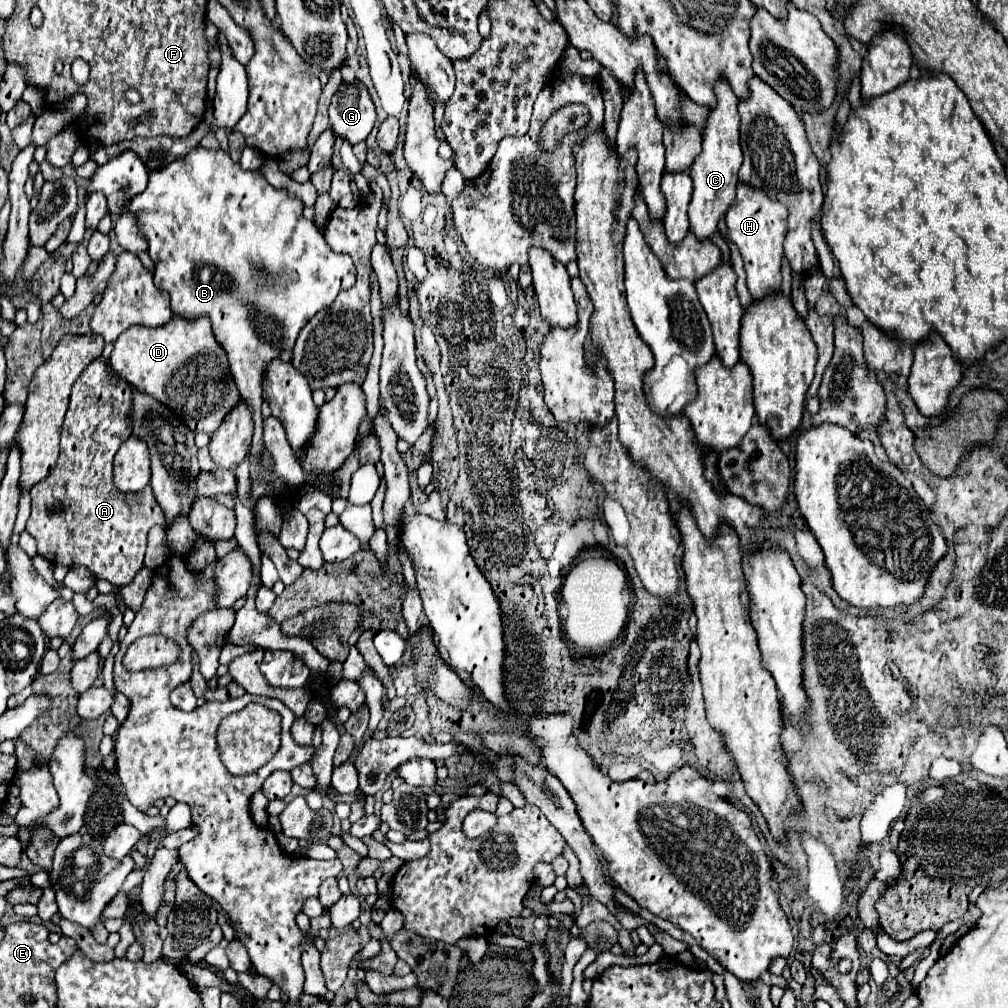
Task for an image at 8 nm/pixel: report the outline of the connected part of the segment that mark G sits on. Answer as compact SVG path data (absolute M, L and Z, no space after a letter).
M360 81L342 83L330 103L332 131L354 145L370 135L374 123L376 111L366 87Z

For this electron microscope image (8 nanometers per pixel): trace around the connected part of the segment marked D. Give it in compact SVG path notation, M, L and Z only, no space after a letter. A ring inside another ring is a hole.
M174 315L166 325L154 329L134 325L116 339L108 365L120 379L170 407L192 433L214 433L240 401L228 355L216 341L208 317L184 319Z

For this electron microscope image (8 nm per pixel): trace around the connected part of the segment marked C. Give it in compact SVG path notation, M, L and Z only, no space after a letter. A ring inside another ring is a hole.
M726 81L716 83L716 97L718 107L710 111L706 131L702 135L702 153L700 159L692 165L690 177L694 181L692 199L688 205L688 219L690 219L690 231L696 235L696 239L704 241L710 239L714 233L718 233L718 223L724 219L726 211L736 199L736 187L738 187L738 169L742 165L742 149L740 149L740 137L738 137L738 101L732 93L730 85Z

